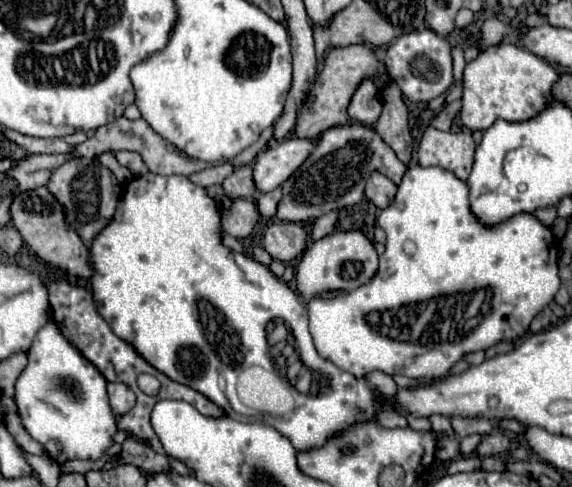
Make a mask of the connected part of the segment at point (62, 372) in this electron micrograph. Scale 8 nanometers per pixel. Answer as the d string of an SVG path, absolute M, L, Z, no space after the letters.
M46 324L28 352L28 366L16 382L16 406L28 434L38 440L58 464L66 460L98 460L112 446L116 418L108 408L106 380L60 336L56 324Z

